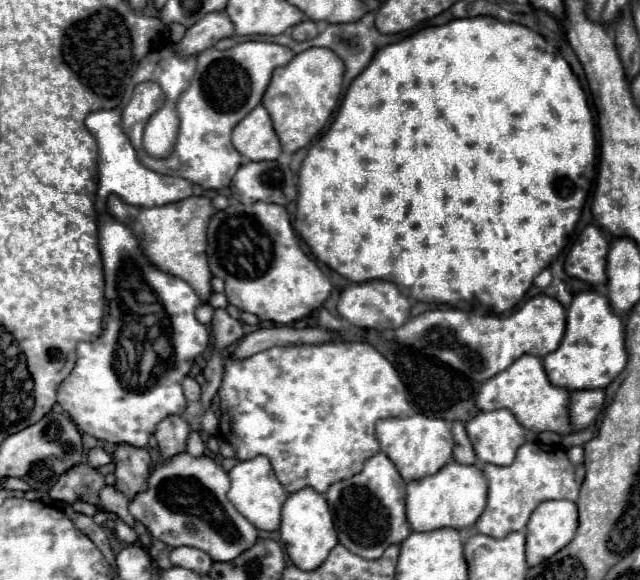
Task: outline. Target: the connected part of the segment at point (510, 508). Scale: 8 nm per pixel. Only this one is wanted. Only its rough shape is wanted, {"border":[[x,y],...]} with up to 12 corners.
{"border":[[518,448],[510,466],[482,464],[480,534],[524,530],[544,500],[576,502],[566,450]]}

